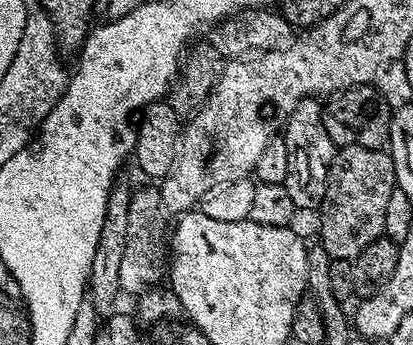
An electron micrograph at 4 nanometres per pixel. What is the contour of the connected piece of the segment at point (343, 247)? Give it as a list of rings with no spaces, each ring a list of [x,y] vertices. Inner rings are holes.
[[[362,144],[339,147],[328,170],[326,193],[320,205],[322,237],[320,243],[327,257],[333,260],[353,261],[354,257],[384,236],[384,213],[388,198],[396,187],[394,163],[389,151],[365,148]]]

